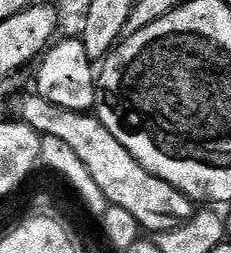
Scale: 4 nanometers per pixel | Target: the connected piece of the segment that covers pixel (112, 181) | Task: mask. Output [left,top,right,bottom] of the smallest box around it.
[19,93,193,232]

